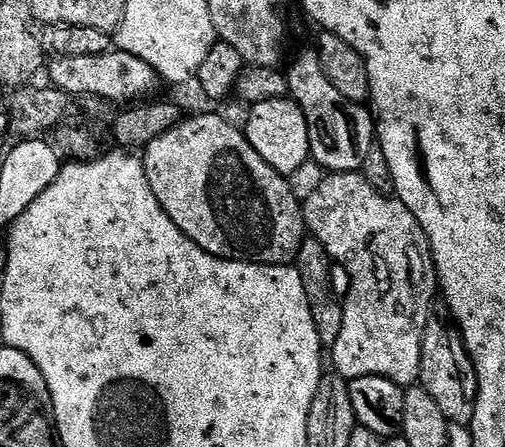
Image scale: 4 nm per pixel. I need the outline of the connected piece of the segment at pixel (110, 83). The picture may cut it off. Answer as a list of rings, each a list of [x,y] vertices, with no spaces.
[[[112,49],[105,53],[97,53],[97,57],[69,57],[68,55],[55,55],[50,60],[49,71],[51,67],[50,86],[57,91],[63,91],[66,95],[78,97],[78,95],[92,95],[95,99],[108,99],[111,103],[118,105],[131,105],[136,101],[146,100],[155,90],[161,86],[159,75],[153,69],[153,65],[145,65],[141,57],[133,57],[133,53],[125,53],[118,49]]]

